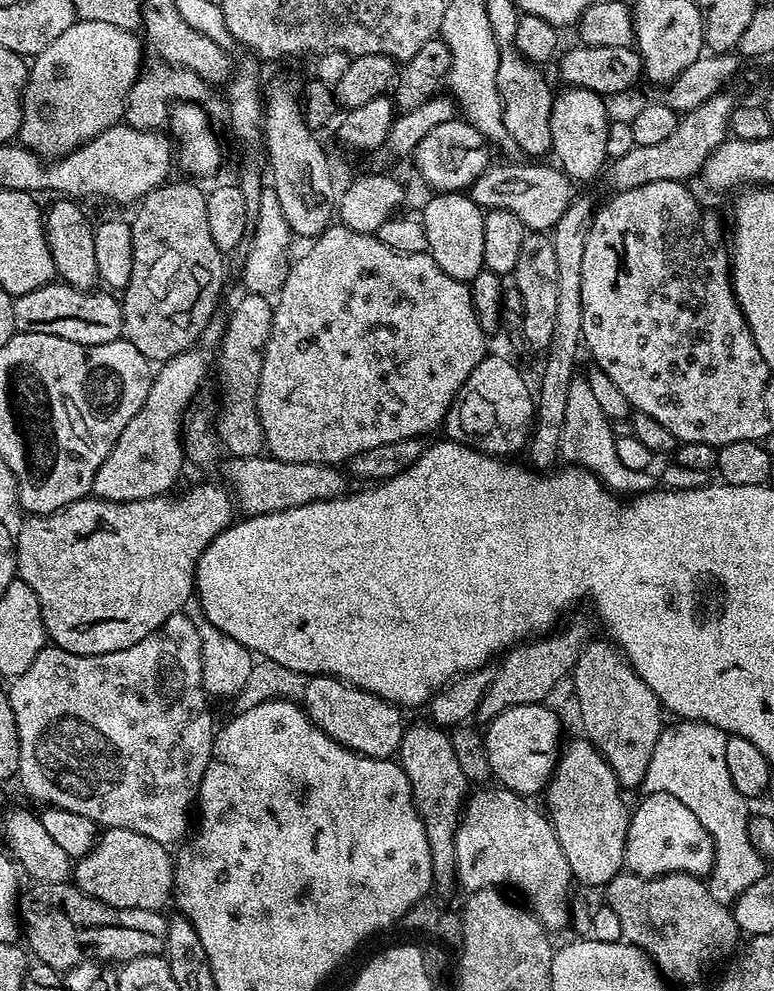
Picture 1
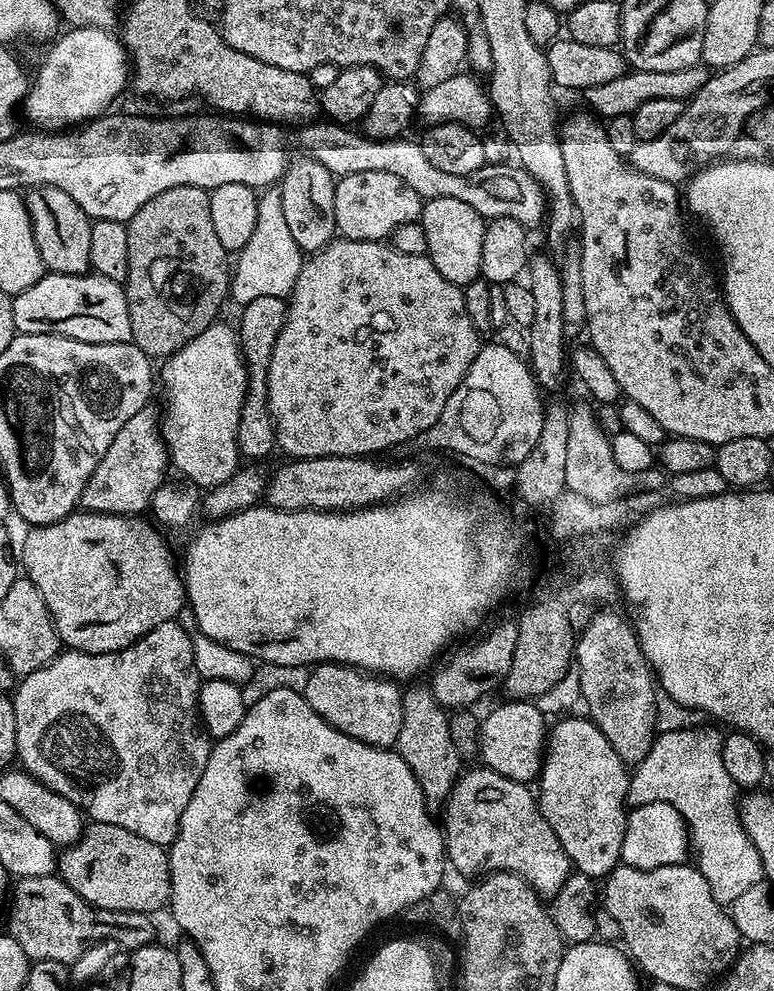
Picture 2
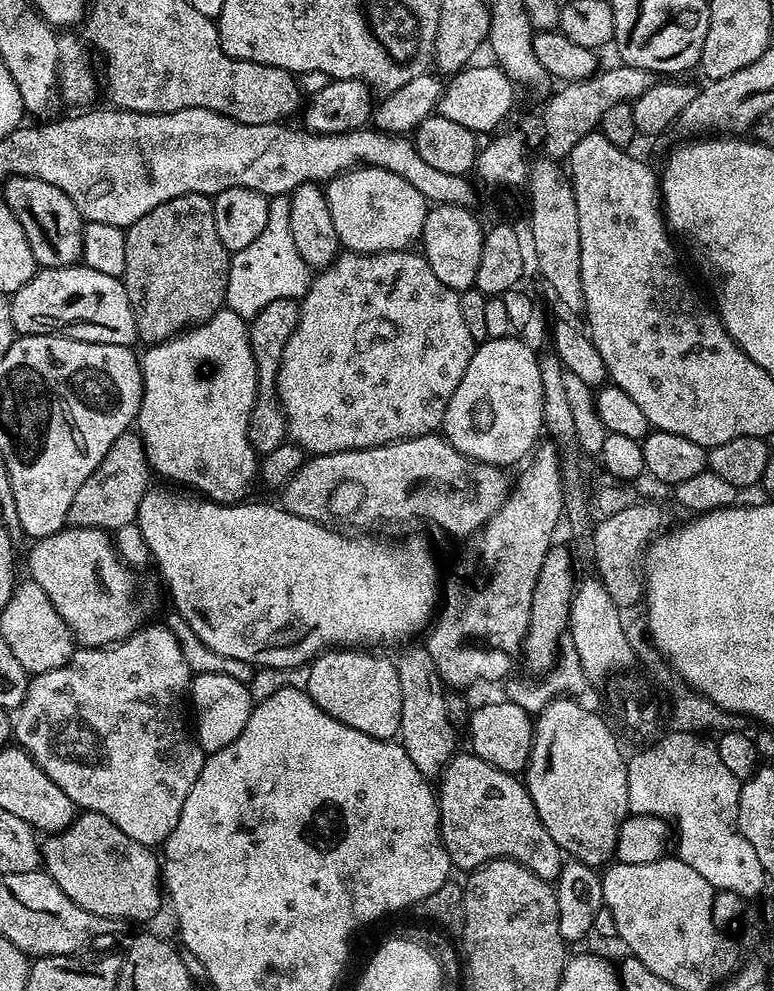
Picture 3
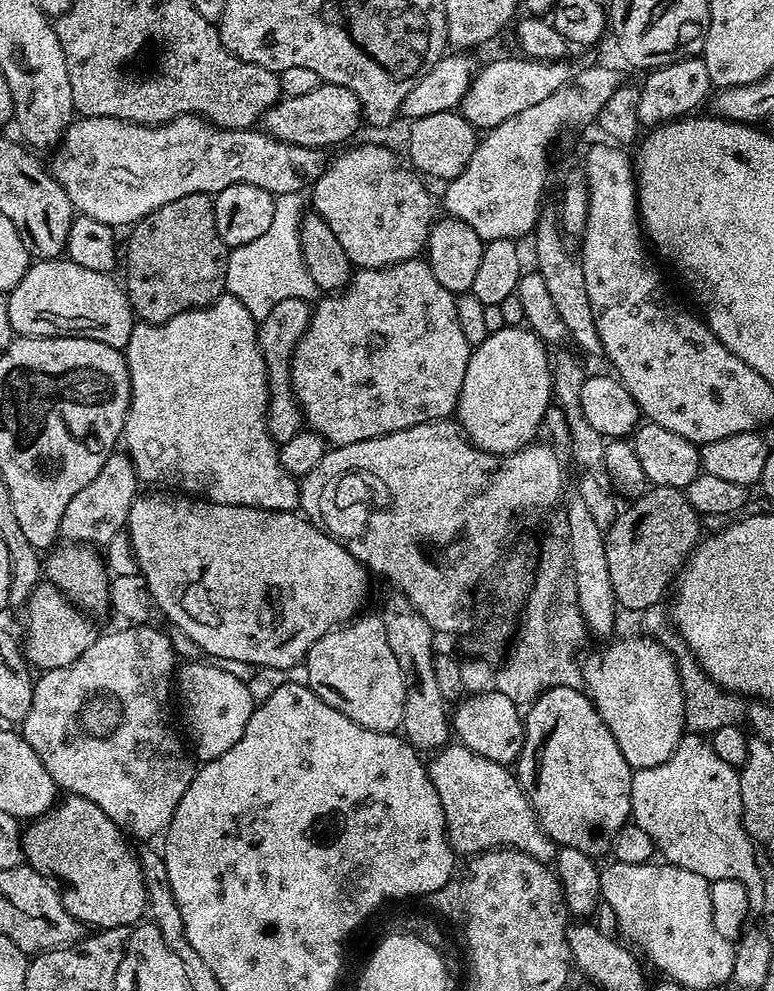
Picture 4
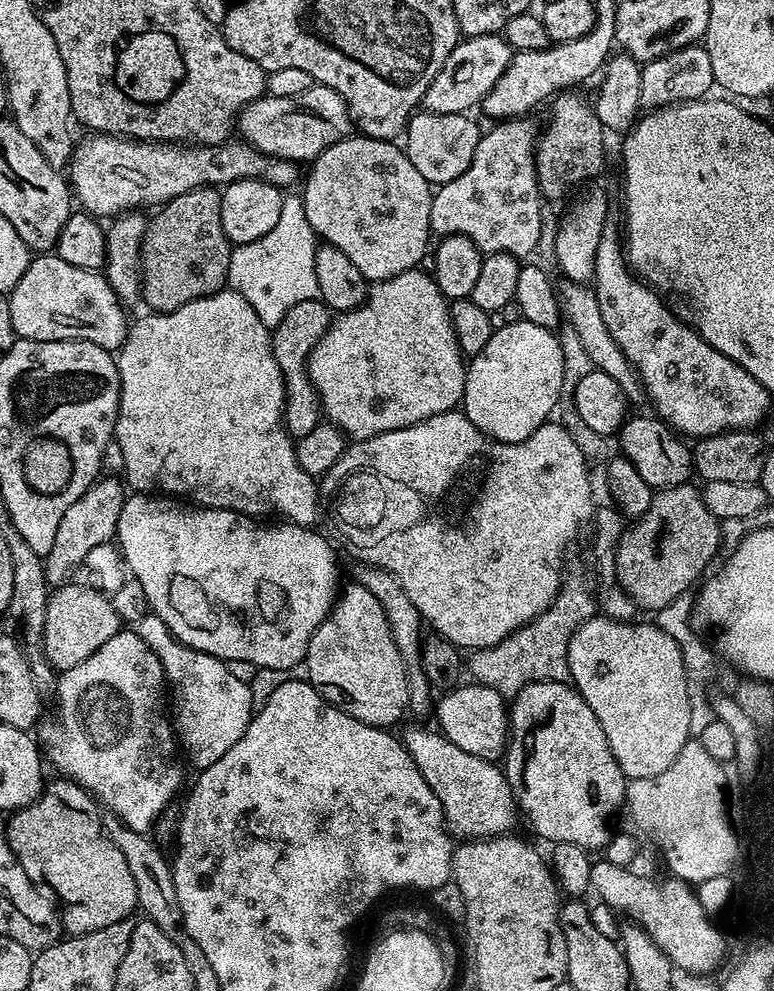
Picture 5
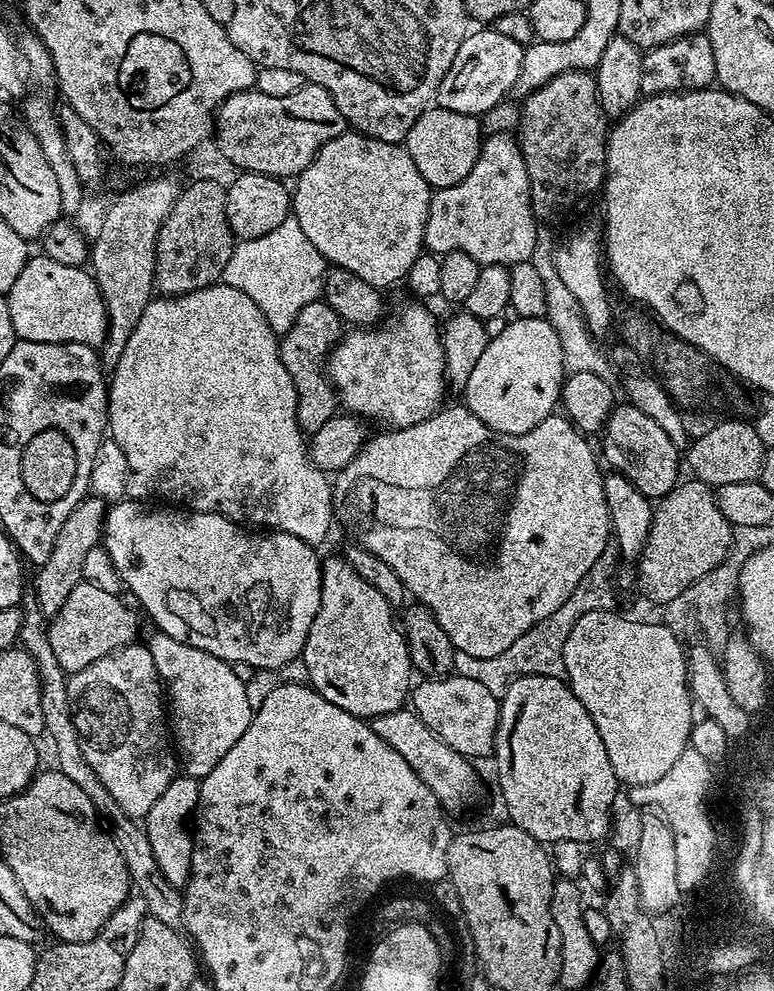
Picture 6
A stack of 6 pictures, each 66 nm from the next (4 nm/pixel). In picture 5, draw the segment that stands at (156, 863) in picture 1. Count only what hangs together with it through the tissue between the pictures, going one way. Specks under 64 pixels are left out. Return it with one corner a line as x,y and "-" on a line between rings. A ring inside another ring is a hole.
67,778
55,779
45,783
44,791
33,804
17,808
7,817
8,845
13,861
19,864
21,870
59,901
63,931
73,936
84,936
87,932
127,920
133,915
132,911
137,911
134,877
130,874
122,850
104,831
102,812
92,793

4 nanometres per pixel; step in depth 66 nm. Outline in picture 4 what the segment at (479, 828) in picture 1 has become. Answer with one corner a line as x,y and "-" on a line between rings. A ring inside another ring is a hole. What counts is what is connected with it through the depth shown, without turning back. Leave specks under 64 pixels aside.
452,742
439,749
426,767
442,802
448,844
457,857
471,858
497,846
511,846
543,864
555,861
557,844
544,833
522,786
505,765
474,754
465,744

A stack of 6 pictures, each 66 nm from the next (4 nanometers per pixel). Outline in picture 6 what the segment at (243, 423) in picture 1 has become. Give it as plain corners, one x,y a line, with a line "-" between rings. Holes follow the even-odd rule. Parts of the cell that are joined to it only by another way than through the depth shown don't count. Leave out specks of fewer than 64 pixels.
321,298
302,309
302,314
294,318
294,326
279,337
282,366
286,366
298,394
298,426
306,434
322,430
322,425
337,415
338,397
328,378
326,361
340,343
341,335
340,316
334,314
334,310

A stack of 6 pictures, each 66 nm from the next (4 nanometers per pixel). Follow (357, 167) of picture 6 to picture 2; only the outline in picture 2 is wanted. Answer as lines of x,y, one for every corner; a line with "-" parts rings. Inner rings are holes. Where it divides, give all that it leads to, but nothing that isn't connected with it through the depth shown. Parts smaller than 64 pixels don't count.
366,170
363,174
341,176
334,190
334,222
336,231
345,240
389,239
391,232
403,224
415,225
422,211
422,201
402,178
395,174
382,174
382,170

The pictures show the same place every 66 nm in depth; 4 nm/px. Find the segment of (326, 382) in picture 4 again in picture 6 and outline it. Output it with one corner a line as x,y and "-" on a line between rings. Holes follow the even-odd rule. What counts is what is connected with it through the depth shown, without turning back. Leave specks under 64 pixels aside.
427,303
408,304
400,312
393,328
381,326
356,326
345,331
340,343
332,350
326,361
326,371
341,405
344,404
349,413
359,416
365,422
377,420
389,429
395,430
414,426
418,422
426,422
426,418
440,411
445,403
446,395
444,350
441,340
441,325
436,324

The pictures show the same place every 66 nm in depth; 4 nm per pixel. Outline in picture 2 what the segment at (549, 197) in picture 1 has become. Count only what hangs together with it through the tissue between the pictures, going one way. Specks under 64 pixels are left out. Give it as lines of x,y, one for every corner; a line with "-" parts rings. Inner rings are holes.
317,122
303,125
304,148
311,159
322,162
326,170
339,178
350,174
363,174
366,170
382,170
382,174
395,174
420,196
421,201
434,198
455,198
457,202
466,202
466,206
478,210
485,221
494,218
514,218
514,222
525,228
535,229
536,223
546,216
546,197
542,186
525,168
508,164
485,163
483,168
470,174
446,174
438,170
430,158
426,158
423,143
416,144
409,138
394,140
371,140
363,131
335,122
-
356,131
356,132
352,132

